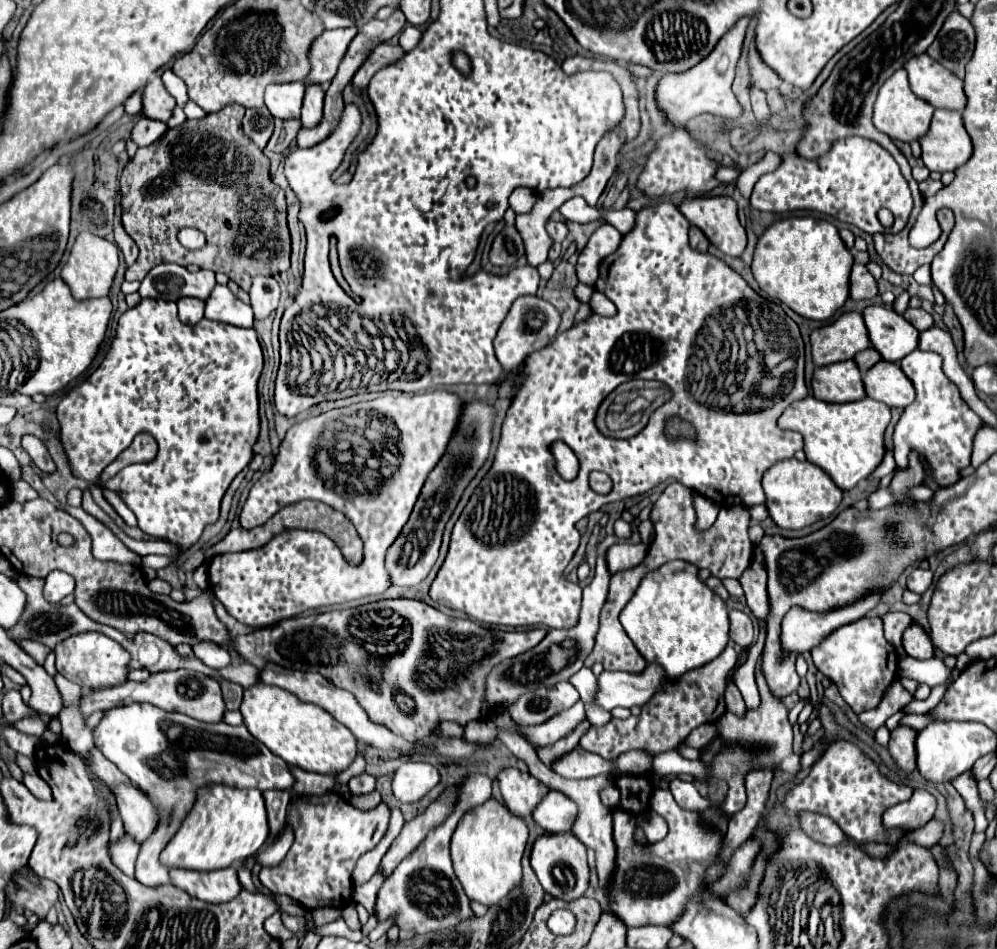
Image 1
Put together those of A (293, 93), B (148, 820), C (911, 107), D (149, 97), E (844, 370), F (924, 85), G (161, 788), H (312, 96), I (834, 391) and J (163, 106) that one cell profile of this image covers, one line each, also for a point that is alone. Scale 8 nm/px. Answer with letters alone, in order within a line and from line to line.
A
B
C
D J
E I
F
G
H

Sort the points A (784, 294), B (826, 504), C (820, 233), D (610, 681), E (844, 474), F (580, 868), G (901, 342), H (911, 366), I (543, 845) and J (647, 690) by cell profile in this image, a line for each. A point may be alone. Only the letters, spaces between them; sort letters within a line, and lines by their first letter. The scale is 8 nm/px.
A C
B
D J
E
F I
G
H

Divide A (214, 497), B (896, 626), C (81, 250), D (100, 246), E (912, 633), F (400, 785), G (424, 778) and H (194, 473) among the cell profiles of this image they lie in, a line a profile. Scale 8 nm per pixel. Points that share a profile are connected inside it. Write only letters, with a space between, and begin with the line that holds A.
A H
B
C D
E
F G

